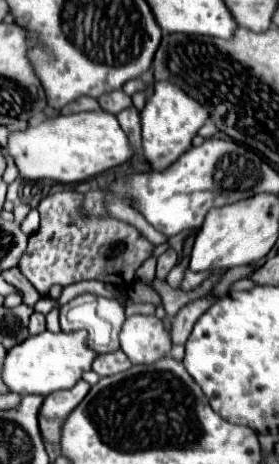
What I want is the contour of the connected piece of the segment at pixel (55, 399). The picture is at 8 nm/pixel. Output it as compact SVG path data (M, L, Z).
M79 380L69 390L57 390L45 396L45 402L39 410L39 428L47 442L59 444L59 430L63 424L63 418L83 400L83 396L89 392L89 384L85 380Z

